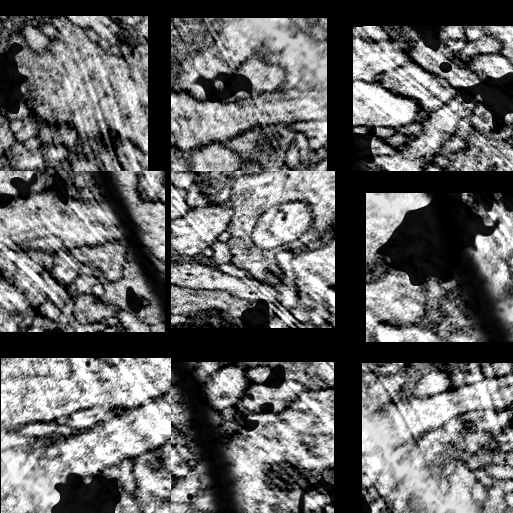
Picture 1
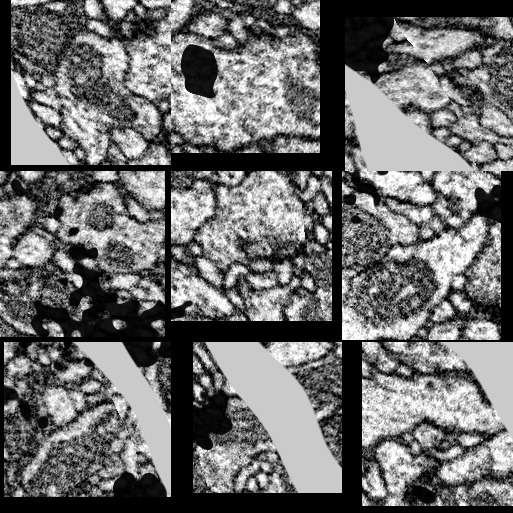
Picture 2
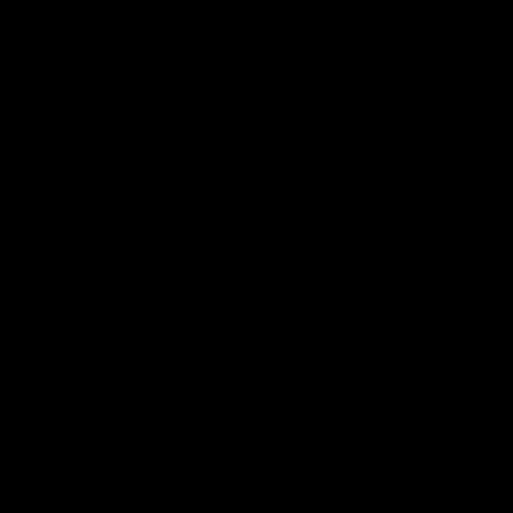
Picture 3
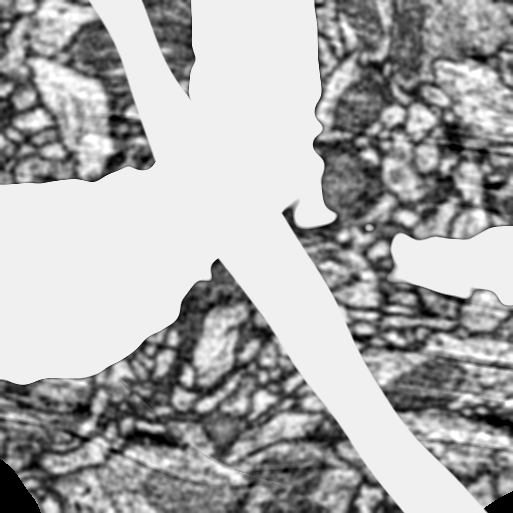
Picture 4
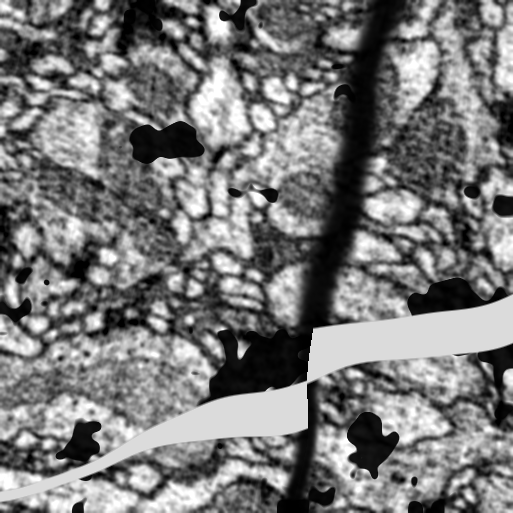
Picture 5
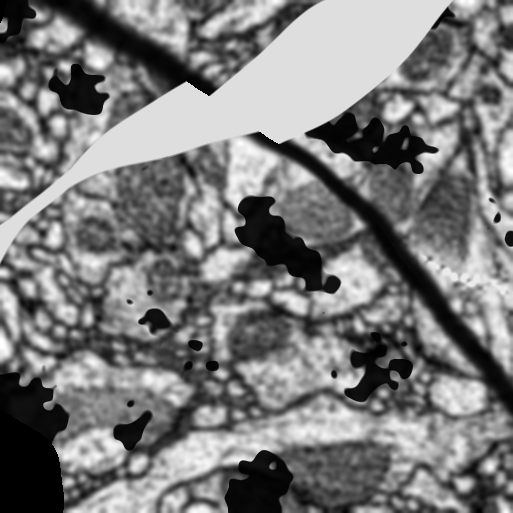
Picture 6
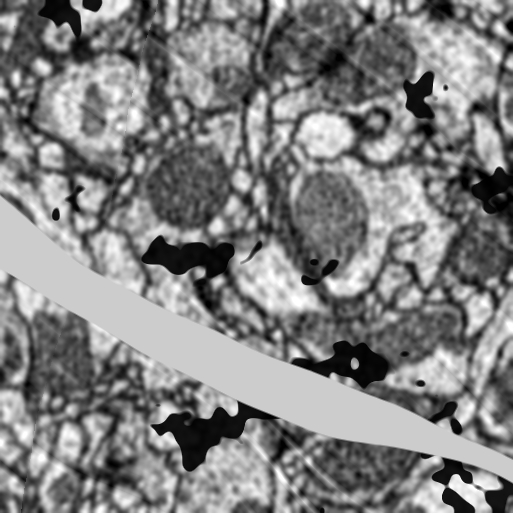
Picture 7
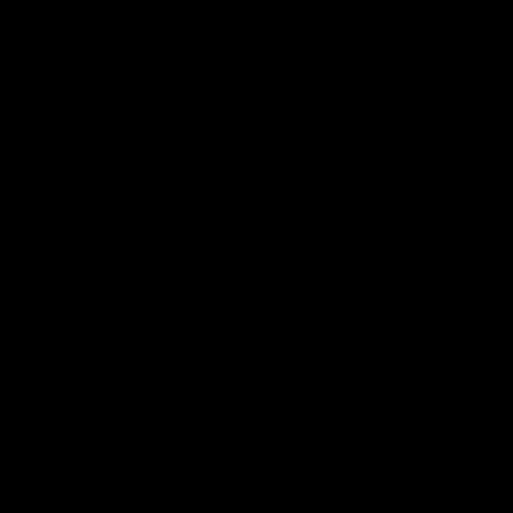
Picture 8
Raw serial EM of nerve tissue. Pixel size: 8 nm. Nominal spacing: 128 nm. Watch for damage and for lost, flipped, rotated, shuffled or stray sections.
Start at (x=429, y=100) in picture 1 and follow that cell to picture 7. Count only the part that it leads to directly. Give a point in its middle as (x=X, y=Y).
(x=421, y=349)

